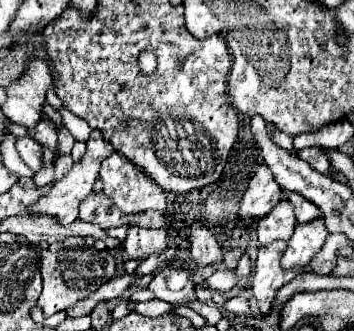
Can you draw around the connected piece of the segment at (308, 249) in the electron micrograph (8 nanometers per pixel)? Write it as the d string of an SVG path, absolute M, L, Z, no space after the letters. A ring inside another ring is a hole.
M318 217L310 223L298 223L294 235L288 241L288 247L282 257L282 267L294 269L296 265L306 265L324 245L328 231L324 219Z

